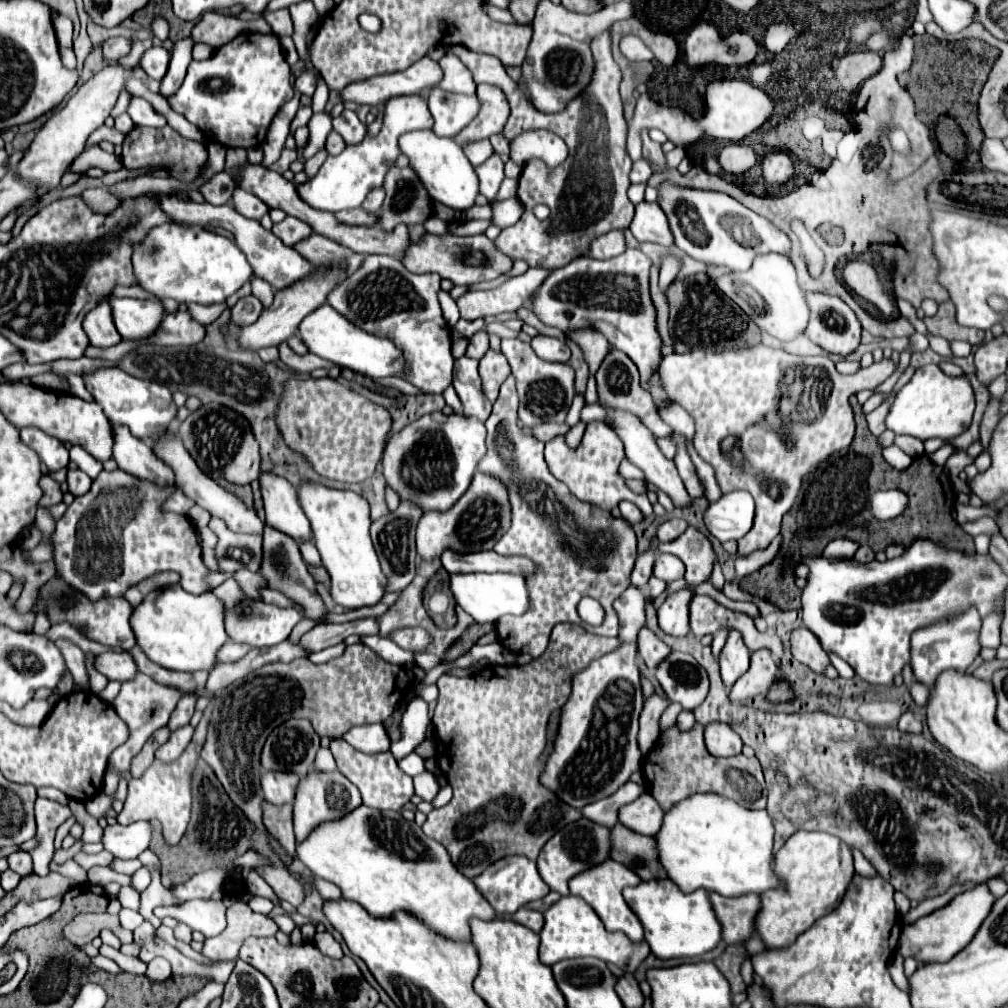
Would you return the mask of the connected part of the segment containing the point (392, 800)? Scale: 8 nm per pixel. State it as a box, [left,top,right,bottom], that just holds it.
[331,739,413,811]

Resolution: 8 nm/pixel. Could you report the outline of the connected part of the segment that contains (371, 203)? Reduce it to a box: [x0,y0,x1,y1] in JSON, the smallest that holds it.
[363,187,385,213]

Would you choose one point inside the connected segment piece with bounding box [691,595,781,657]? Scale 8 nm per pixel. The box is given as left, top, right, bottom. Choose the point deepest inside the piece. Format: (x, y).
(707, 617)

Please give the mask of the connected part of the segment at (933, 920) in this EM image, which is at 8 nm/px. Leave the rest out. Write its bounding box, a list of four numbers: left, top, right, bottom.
[897,883,995,963]

